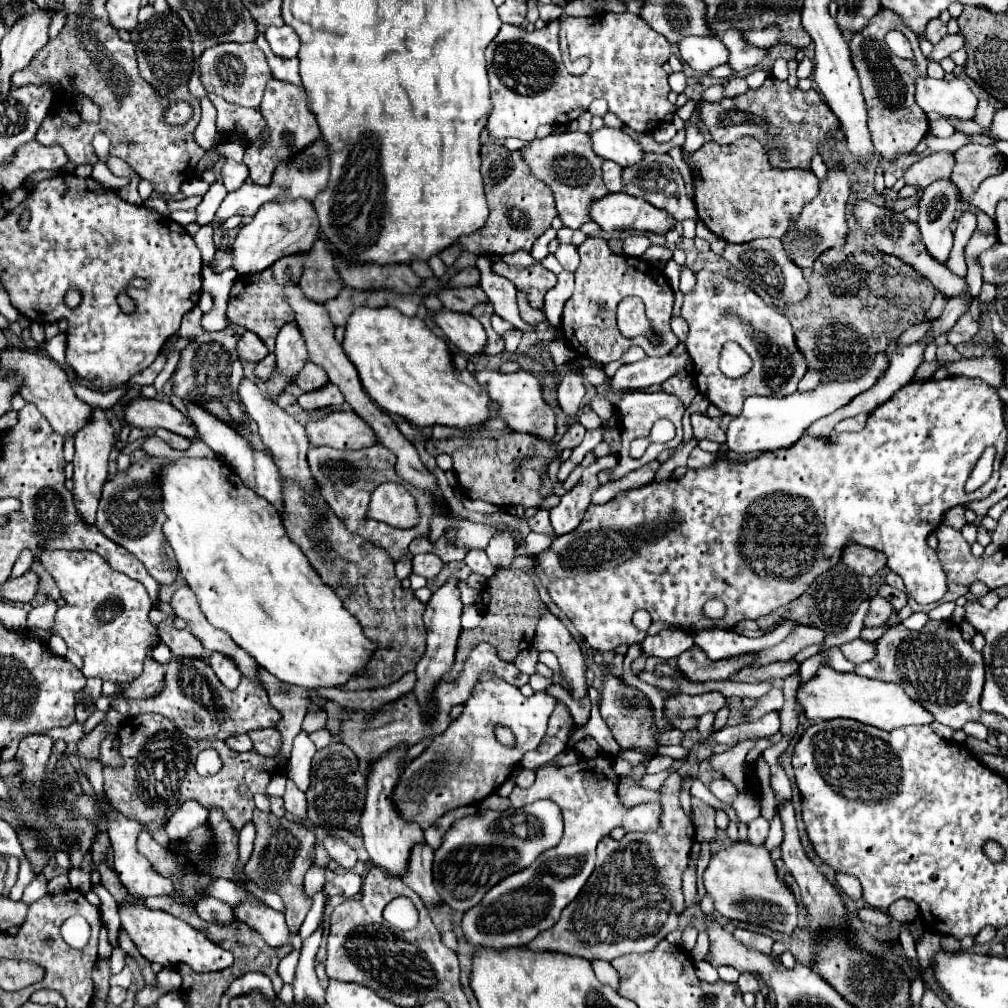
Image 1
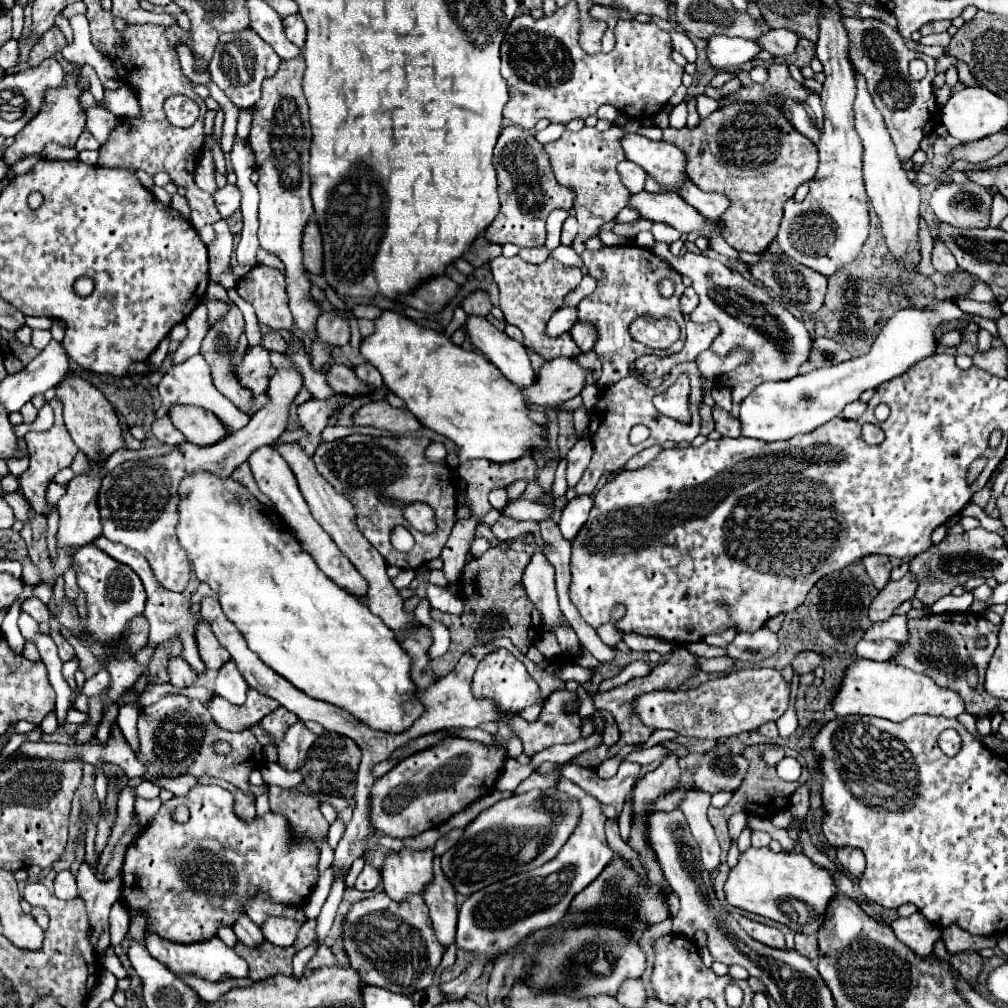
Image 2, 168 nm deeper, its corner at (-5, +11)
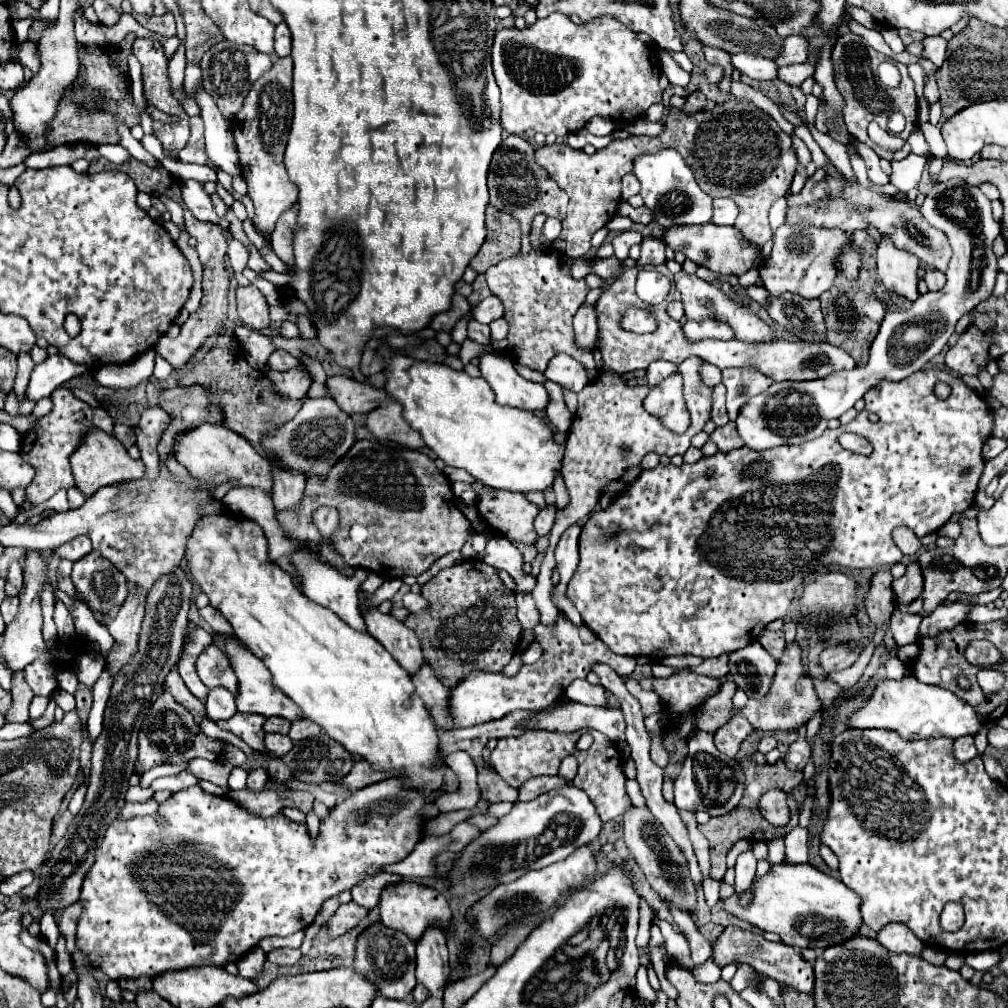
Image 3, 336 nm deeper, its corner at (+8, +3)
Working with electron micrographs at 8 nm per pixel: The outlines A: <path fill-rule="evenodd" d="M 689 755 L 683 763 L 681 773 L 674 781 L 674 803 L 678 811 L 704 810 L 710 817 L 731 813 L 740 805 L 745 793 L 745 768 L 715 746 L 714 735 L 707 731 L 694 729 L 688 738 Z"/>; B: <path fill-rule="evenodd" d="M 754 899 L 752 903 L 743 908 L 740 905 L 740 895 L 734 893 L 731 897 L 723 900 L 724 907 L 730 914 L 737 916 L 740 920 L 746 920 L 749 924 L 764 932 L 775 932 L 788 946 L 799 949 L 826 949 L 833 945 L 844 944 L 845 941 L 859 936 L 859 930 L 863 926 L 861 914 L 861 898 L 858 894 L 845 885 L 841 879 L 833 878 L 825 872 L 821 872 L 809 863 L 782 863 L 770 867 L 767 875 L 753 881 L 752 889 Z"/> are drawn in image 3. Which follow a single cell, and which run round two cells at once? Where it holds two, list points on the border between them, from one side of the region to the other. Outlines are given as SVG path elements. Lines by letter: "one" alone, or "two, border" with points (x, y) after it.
A: one
B: one

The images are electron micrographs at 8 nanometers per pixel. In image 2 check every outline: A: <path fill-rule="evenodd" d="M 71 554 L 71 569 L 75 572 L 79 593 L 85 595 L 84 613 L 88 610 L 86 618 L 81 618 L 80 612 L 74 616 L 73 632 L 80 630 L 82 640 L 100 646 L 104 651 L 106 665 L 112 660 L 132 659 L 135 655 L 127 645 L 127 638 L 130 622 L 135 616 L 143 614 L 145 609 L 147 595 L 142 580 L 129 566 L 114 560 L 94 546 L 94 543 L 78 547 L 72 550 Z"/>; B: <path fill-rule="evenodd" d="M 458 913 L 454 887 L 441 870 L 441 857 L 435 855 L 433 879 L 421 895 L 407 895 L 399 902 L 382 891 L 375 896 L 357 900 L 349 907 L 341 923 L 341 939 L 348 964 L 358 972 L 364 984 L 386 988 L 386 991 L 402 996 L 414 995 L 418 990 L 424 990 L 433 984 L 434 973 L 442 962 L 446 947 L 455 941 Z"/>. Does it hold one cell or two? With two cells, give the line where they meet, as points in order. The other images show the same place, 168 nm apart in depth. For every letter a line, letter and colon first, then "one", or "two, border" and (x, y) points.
A: one
B: two, border (421, 895), (428, 909), (434, 934), (445, 948)

